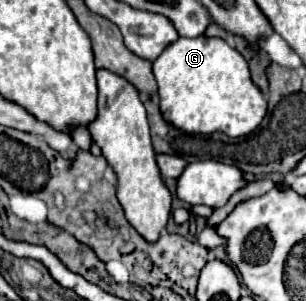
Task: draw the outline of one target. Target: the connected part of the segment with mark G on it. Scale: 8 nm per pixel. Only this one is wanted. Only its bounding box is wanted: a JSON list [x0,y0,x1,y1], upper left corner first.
[152,38,266,136]

